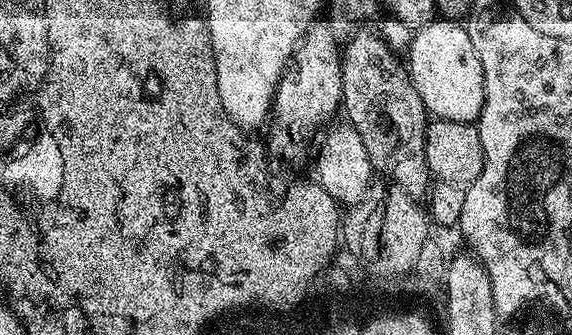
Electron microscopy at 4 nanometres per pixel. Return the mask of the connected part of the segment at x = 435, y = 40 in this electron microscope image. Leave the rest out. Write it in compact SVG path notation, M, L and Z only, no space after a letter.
M434 18L420 25L413 33L407 55L409 77L423 98L423 106L430 117L447 122L472 124L481 117L483 94L483 65L471 38L467 38L464 23L453 18Z

